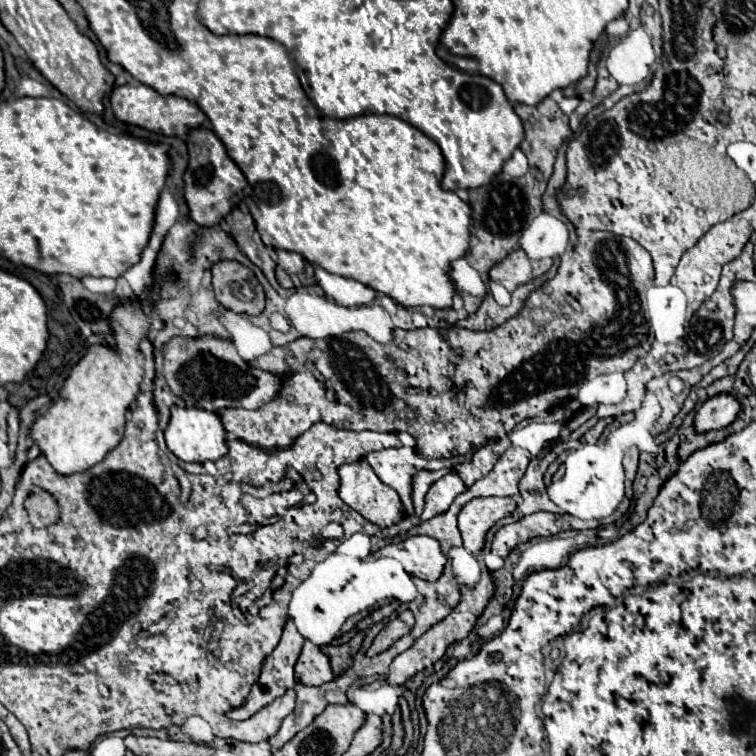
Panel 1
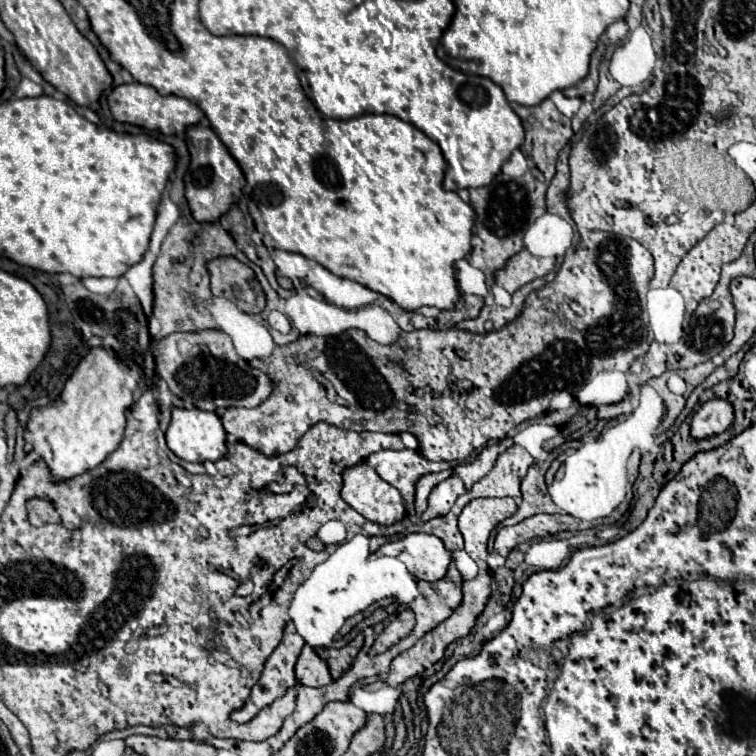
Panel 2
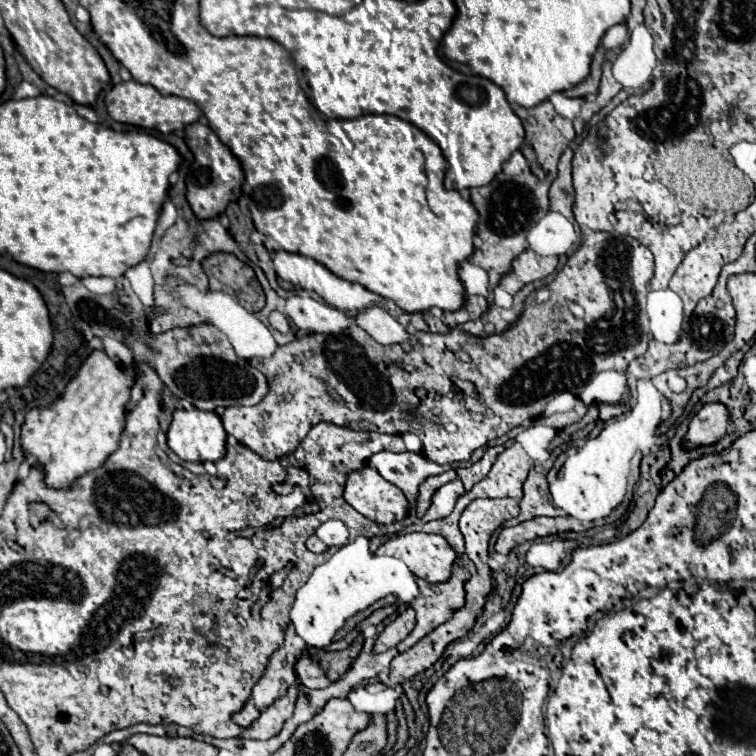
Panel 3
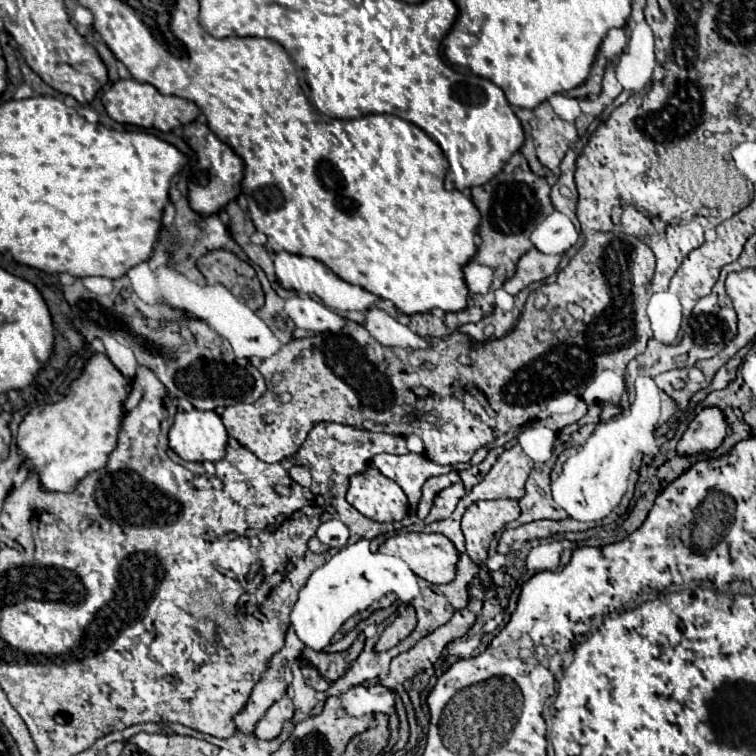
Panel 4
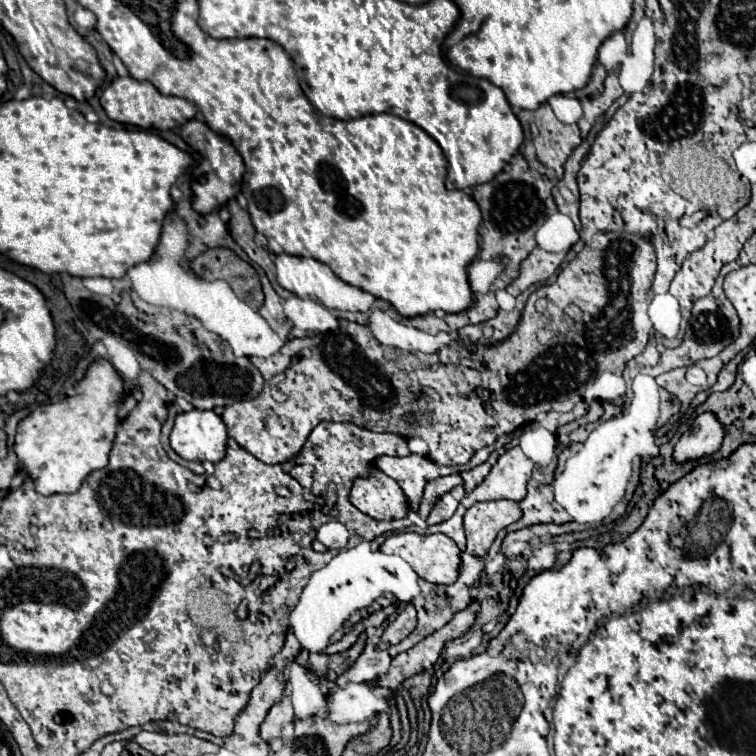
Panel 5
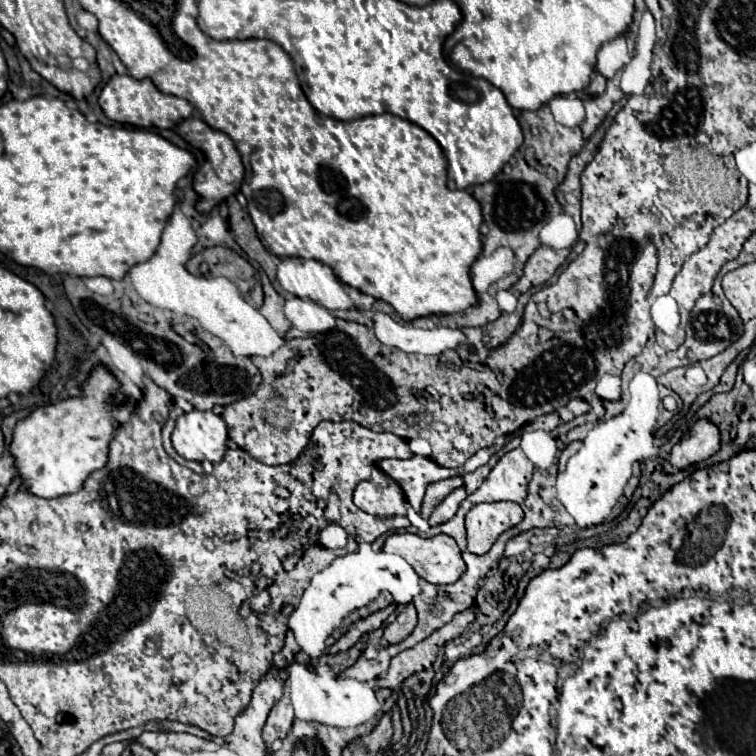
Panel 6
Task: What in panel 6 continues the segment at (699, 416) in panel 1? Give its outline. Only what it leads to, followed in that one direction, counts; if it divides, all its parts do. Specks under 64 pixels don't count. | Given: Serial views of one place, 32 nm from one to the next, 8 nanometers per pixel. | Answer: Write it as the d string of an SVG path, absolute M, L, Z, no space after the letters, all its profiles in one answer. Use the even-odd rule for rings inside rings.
M698 420L688 434L672 448L668 464L676 470L686 470L692 464L708 460L720 448L720 432L710 420Z

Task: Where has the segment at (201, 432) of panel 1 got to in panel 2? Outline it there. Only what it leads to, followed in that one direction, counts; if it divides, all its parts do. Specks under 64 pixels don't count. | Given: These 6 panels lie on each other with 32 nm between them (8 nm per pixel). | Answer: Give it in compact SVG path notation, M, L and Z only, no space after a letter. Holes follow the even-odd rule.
M198 408L172 410L172 422L166 430L166 442L168 442L168 448L186 462L206 462L206 460L216 462L226 454L226 430L220 418L214 412L206 412Z

